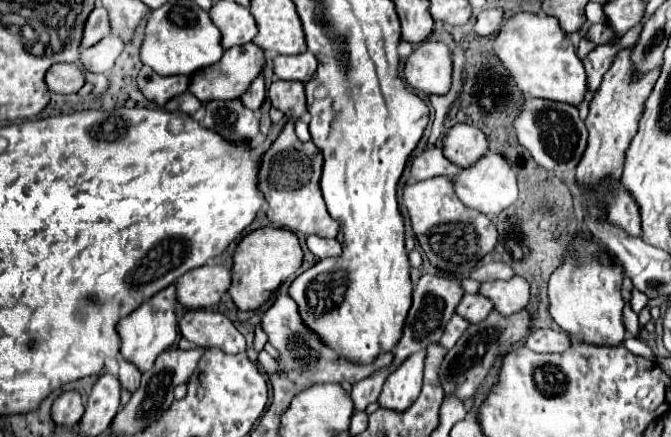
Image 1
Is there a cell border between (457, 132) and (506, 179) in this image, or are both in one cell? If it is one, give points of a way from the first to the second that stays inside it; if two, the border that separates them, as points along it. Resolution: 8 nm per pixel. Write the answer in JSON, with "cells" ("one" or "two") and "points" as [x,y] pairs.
{"cells":"two","points":[[459,170],[470,168],[470,165],[473,165],[478,159],[480,159],[480,157],[482,157],[482,155],[485,155],[489,150]]}

